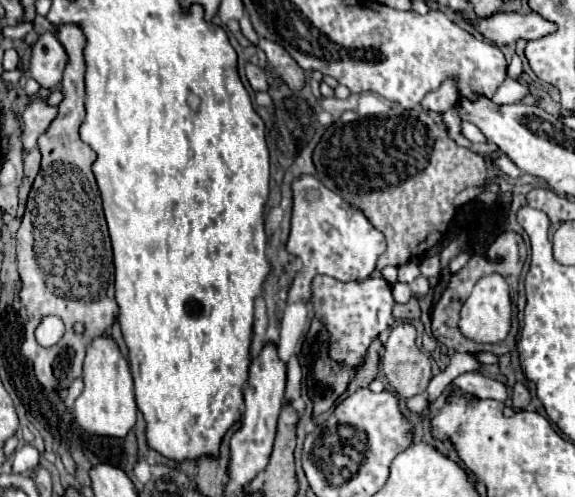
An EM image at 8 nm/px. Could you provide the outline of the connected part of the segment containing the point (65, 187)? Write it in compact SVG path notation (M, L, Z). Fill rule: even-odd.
M63 23L57 31L57 37L61 41L61 45L65 47L67 55L69 55L69 63L63 75L63 101L59 103L59 113L57 119L51 121L49 129L41 135L39 139L39 149L43 155L41 161L41 171L33 183L33 197L27 201L27 209L23 215L23 223L21 229L17 233L17 263L19 263L19 275L21 275L21 301L27 307L29 313L29 323L25 325L25 339L21 343L21 357L33 363L33 373L37 377L37 381L45 387L55 387L57 381L53 377L53 361L57 359L57 355L61 355L63 351L67 351L67 359L71 365L71 373L69 377L61 383L63 387L67 387L75 377L81 375L81 365L83 365L83 357L85 357L85 345L105 333L109 329L109 325L113 323L113 319L117 317L117 303L115 303L115 293L113 293L113 255L111 255L111 241L109 241L109 233L107 233L107 223L103 217L103 209L101 209L101 195L99 195L99 187L97 181L93 177L93 163L97 159L97 153L81 141L79 137L79 127L85 121L85 35L81 31L81 27L77 27L75 23ZM53 163L69 163L75 167L51 167ZM43 315L57 315L63 319L65 323L65 337L61 339L59 345L55 347L41 347L37 345L33 331L39 323L39 319ZM75 323L83 323L85 331L77 333L75 331Z

